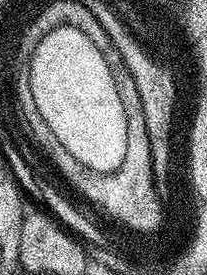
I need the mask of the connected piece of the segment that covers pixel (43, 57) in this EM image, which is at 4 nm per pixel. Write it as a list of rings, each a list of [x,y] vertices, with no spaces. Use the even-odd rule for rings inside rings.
[[[68,23],[57,26],[37,43],[32,53],[35,69],[29,69],[31,81],[35,81],[35,101],[39,101],[43,117],[51,121],[51,129],[63,137],[63,145],[67,145],[75,157],[83,157],[83,161],[87,161],[87,165],[95,165],[95,169],[111,169],[111,165],[119,165],[119,157],[123,157],[123,109],[119,109],[121,95],[113,83],[109,63],[105,63],[90,32],[82,33],[74,29],[73,25]]]

